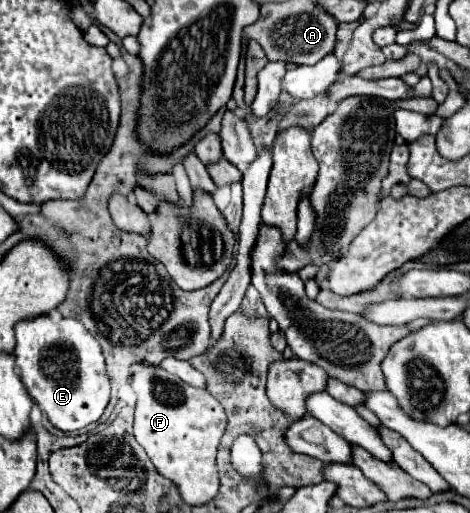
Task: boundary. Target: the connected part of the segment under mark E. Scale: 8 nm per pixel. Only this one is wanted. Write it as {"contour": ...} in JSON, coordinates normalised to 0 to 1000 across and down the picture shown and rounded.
{"contour":[[[106,616],[34,632],[34,717],[64,776],[94,799],[106,827],[132,842],[157,842],[213,819],[234,784],[234,733],[217,678],[157,620],[115,628]]]}

